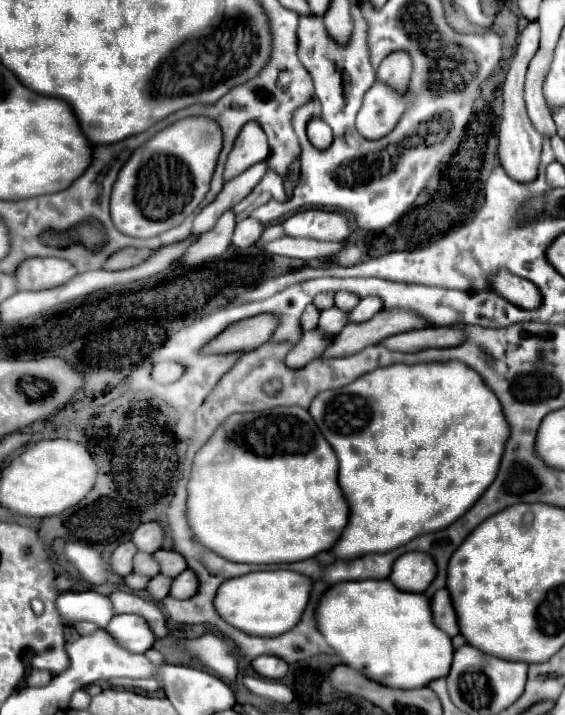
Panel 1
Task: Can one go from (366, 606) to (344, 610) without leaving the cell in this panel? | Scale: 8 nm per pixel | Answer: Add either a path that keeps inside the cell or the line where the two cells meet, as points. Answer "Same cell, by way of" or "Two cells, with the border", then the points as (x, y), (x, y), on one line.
Same cell, by way of (355, 609)

